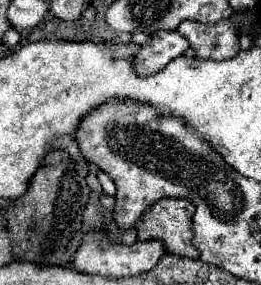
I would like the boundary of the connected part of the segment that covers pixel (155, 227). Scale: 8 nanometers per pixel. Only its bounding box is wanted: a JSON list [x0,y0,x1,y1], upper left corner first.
[137,198,199,260]

